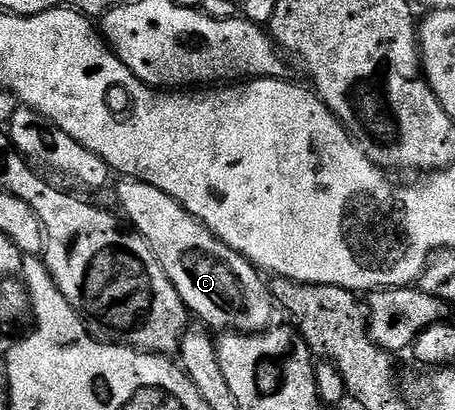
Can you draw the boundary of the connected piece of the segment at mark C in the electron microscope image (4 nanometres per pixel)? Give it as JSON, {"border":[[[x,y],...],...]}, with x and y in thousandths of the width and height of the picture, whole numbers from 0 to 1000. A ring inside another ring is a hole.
{"border":[[[284,434],[266,446],[259,459],[266,524],[281,546],[286,534],[284,554],[319,580],[325,600],[334,600],[352,649],[360,649],[360,668],[369,668],[378,698],[387,698],[409,741],[411,763],[426,768],[429,761],[455,802],[481,800],[477,807],[488,815],[582,810],[604,788],[602,720],[593,715],[591,690],[569,656],[473,580],[466,561],[413,522],[396,493],[343,463],[343,454]]]}

